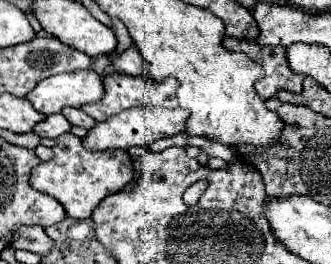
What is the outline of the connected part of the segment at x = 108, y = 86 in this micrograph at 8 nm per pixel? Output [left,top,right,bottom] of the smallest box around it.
[83,74,179,122]

